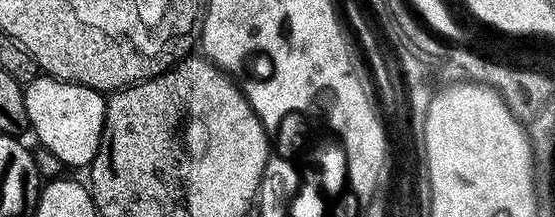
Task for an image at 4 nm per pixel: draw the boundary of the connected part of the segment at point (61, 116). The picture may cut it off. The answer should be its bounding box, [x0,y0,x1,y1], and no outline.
[23,75,107,166]

